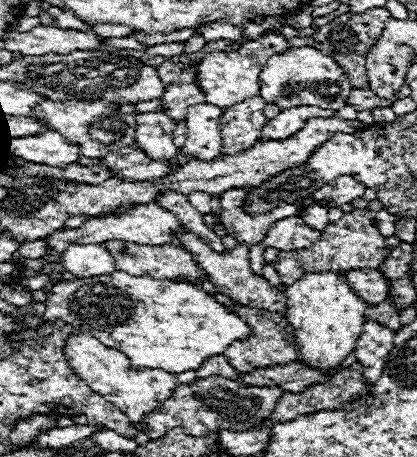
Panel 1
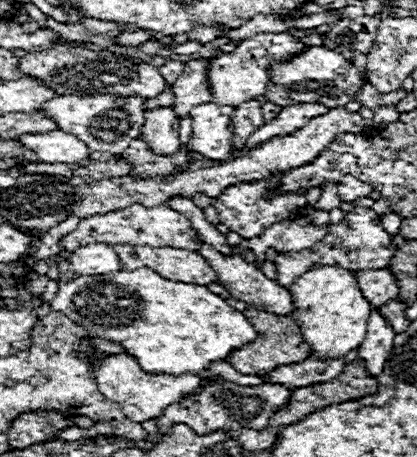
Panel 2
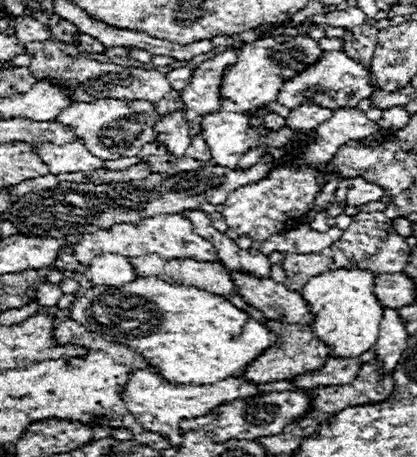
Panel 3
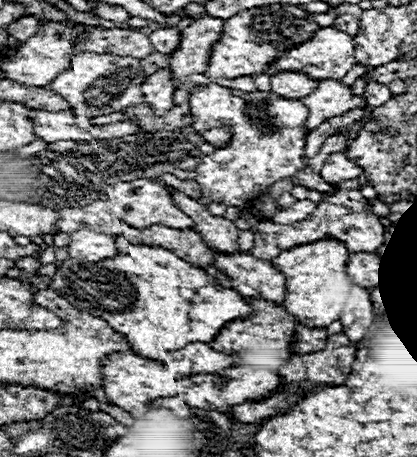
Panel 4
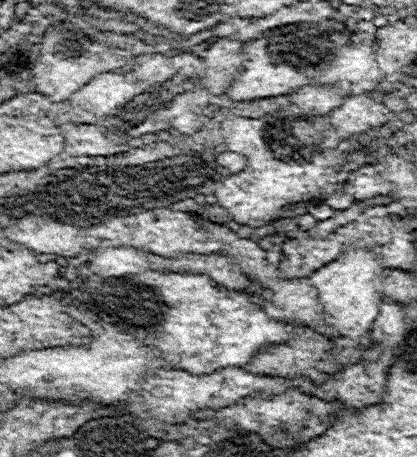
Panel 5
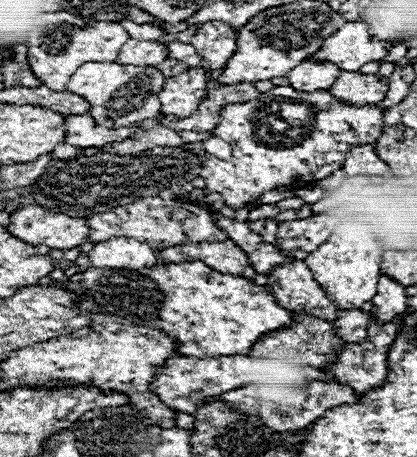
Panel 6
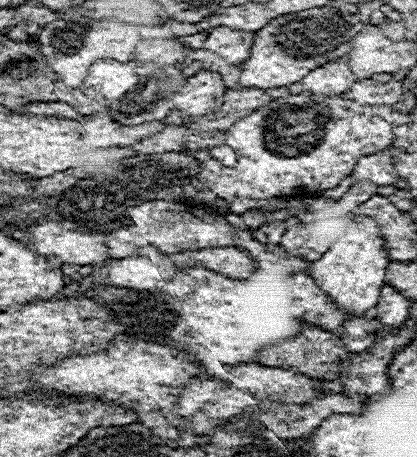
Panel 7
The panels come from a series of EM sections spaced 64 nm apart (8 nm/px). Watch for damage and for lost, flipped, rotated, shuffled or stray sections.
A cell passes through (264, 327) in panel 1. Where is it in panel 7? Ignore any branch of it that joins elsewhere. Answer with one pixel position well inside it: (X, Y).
(317, 354)

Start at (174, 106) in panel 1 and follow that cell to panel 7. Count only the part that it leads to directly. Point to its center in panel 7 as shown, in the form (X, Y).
(236, 48)

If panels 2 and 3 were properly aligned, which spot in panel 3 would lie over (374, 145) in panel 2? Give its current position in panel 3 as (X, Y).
(379, 149)

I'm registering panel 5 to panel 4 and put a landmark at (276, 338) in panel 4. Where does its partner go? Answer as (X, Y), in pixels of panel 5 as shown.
(305, 358)

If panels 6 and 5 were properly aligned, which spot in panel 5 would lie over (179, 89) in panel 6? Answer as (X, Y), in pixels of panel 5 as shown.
(192, 102)

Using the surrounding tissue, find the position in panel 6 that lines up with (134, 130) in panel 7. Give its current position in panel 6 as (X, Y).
(127, 127)

